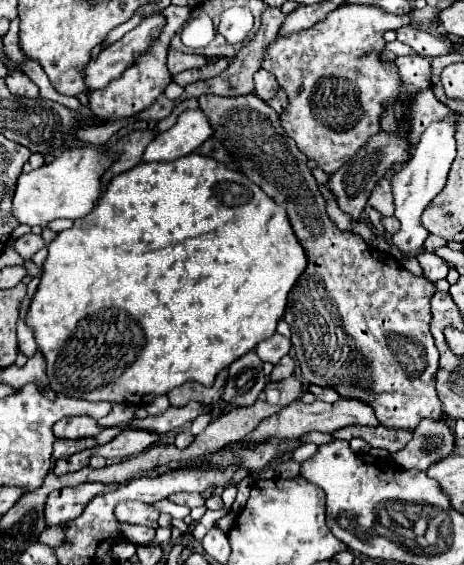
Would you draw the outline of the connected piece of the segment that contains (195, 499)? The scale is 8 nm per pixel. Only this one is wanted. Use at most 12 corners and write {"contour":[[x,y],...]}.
{"contour":[[172,493],[168,501],[202,507],[206,499],[198,493]]}

